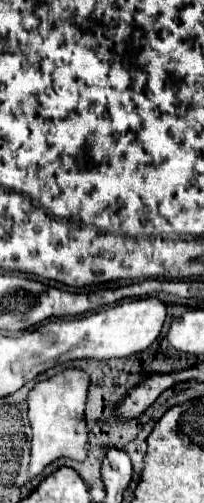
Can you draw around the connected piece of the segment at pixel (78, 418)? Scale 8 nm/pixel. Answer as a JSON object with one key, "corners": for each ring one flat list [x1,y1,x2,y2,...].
{"corners":[[66,368,52,378,38,382,26,396,28,420,32,426,32,460,30,478,38,476,58,458,84,460,88,446,88,428,84,420,84,402,90,388,90,376,80,368]]}

